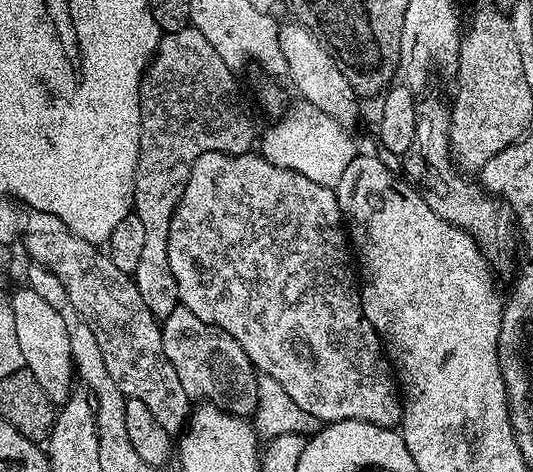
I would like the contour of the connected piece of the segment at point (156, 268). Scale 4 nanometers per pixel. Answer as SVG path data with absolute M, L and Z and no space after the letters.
M189 26L161 35L160 44L140 83L140 153L134 178L136 189L132 195L132 206L134 215L142 218L142 227L146 235L142 258L138 262L134 279L138 286L138 294L142 294L142 302L146 302L148 309L157 318L169 316L180 304L178 286L170 270L168 239L172 215L176 213L178 202L186 190L192 163L207 152L228 152L232 156L240 156L249 151L258 140L258 128L256 132L256 124L248 113L248 104L240 93L240 84L236 81L236 76L237 73L228 68L226 62L222 62L218 50L210 46L207 38L197 28Z

